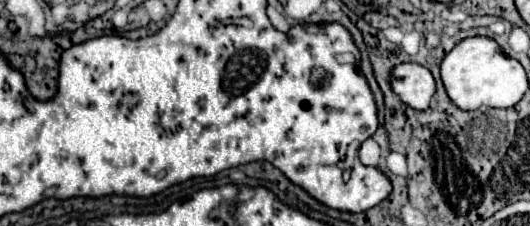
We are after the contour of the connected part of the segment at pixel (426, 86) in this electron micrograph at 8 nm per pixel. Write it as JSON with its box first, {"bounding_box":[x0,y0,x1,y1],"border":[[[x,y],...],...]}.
{"bounding_box":[390,63,436,111],"border":[[[400,63],[392,69],[390,85],[394,93],[412,109],[424,111],[436,91],[432,73],[418,63]]]}

